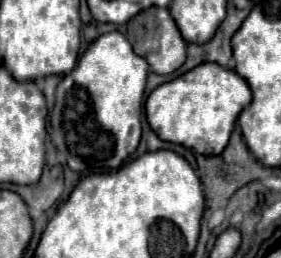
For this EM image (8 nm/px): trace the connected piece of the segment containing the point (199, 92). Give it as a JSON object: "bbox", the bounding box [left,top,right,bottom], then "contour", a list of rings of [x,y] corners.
{"bbox":[145,62,249,156],"contour":[[[205,62],[183,76],[157,86],[145,102],[145,114],[149,126],[161,140],[181,144],[203,156],[217,156],[227,146],[237,116],[241,108],[249,106],[249,100],[249,86],[241,80],[241,76],[237,76],[237,72]]]}

